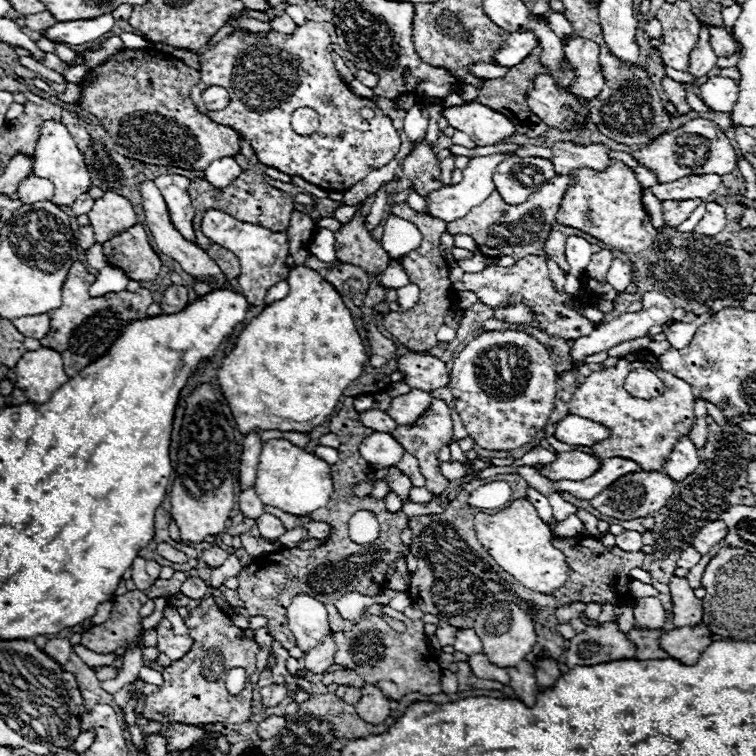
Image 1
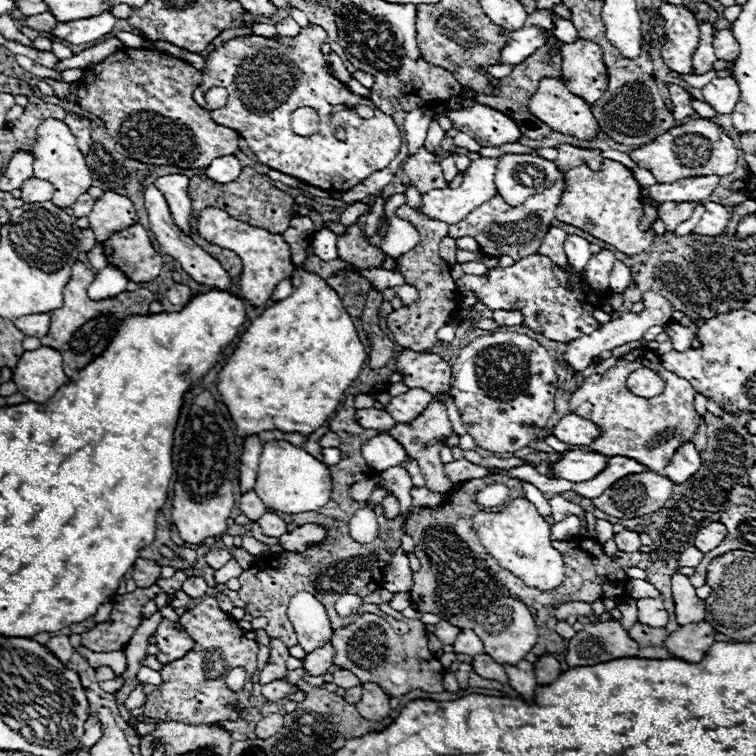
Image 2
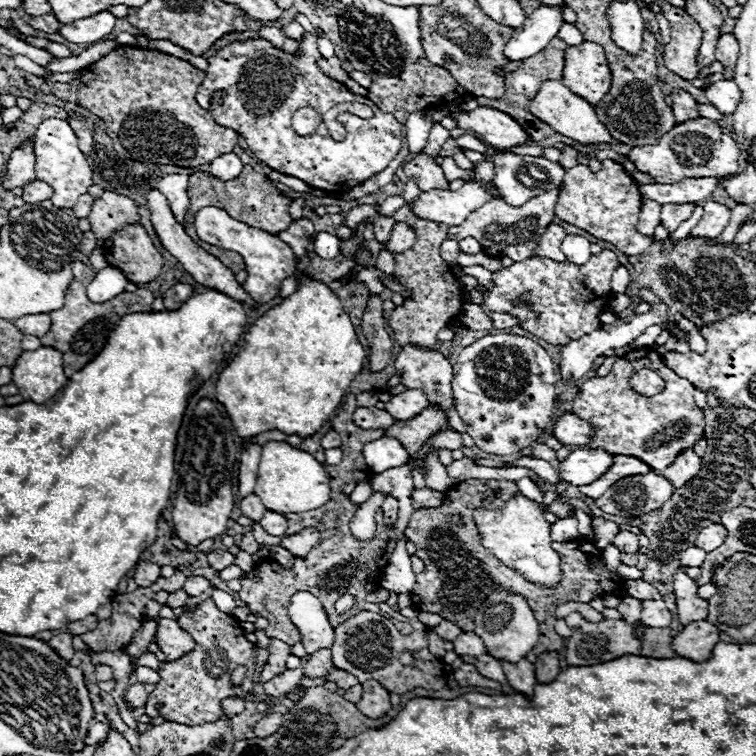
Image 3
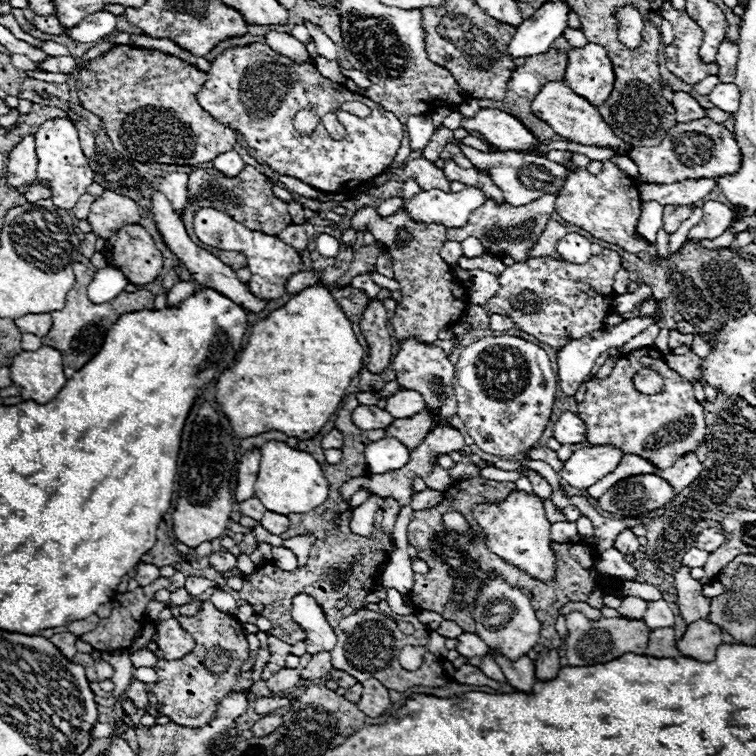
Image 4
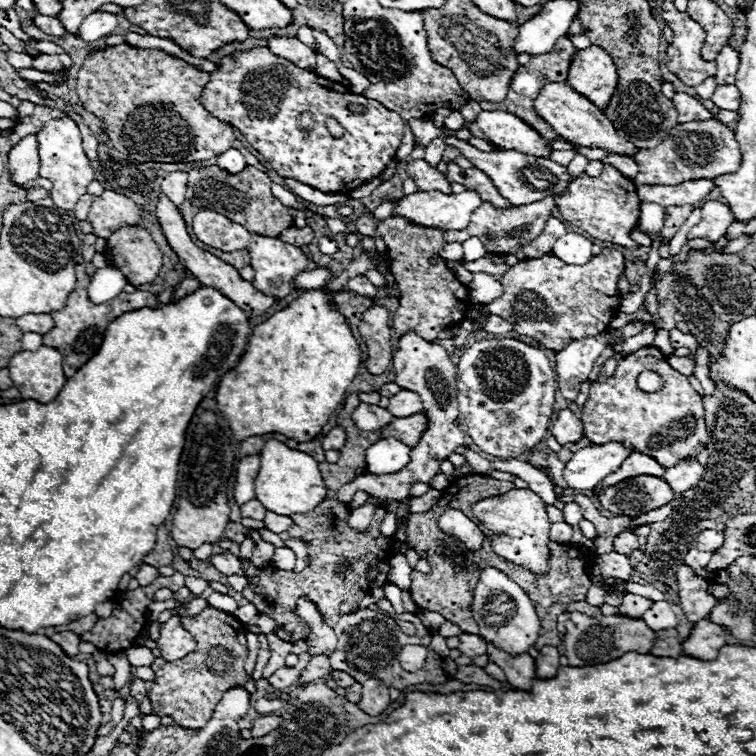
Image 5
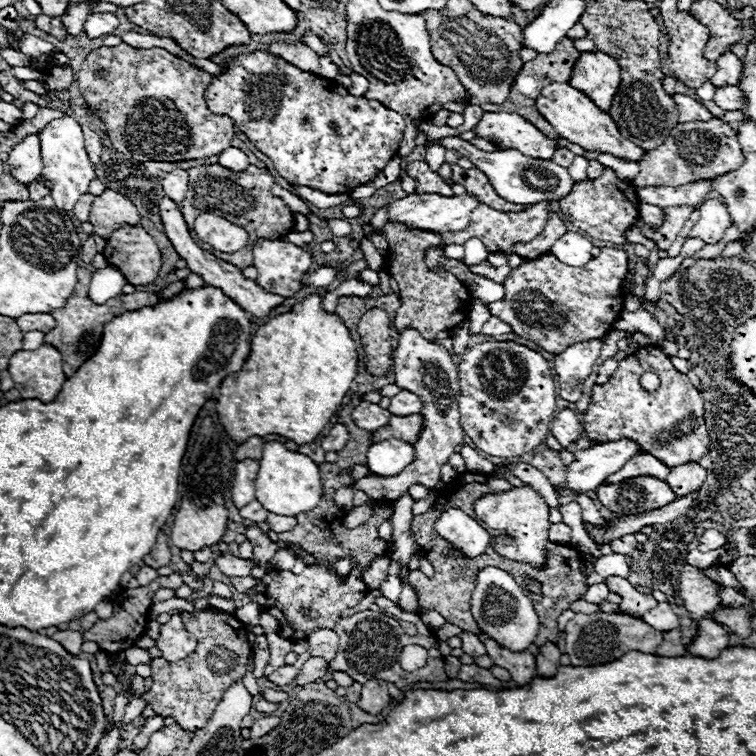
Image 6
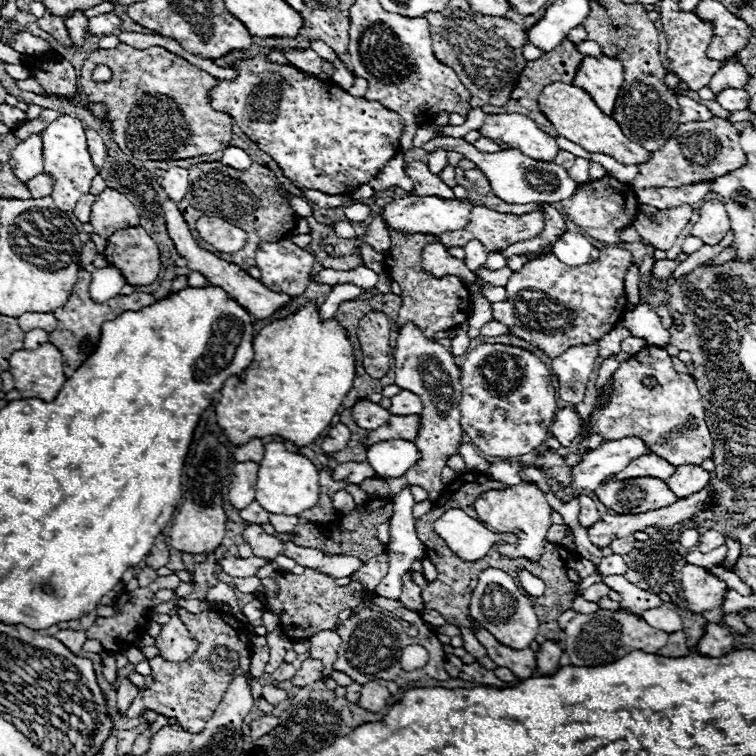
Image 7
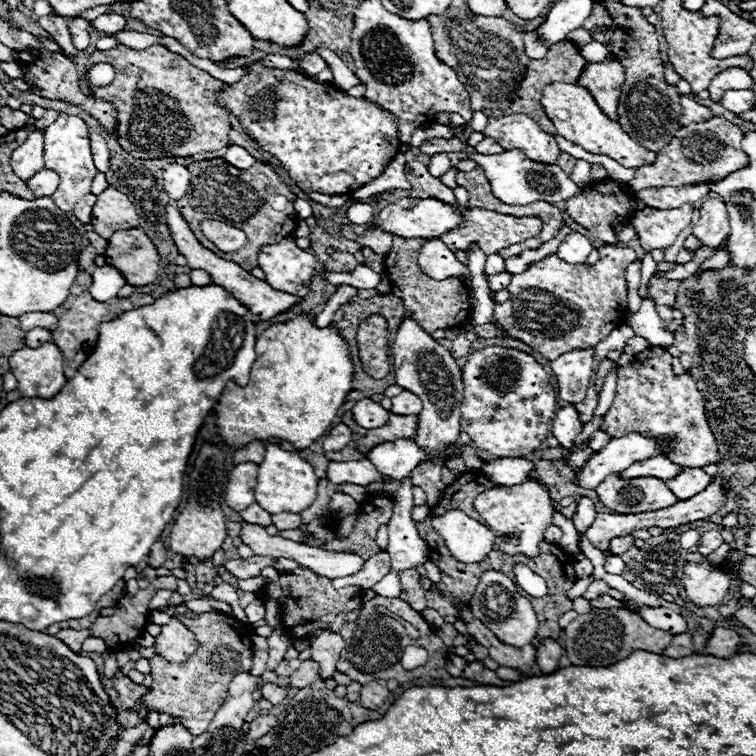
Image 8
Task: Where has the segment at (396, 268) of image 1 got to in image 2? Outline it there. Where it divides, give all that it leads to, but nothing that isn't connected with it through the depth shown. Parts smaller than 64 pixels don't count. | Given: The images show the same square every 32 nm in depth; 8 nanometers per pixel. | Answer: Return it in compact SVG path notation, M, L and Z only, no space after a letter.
M379 268L362 269L362 276L368 280L370 286L374 286L374 290L383 291L386 288L402 286L406 284L404 276L402 276L402 284L398 283L398 270L384 270Z

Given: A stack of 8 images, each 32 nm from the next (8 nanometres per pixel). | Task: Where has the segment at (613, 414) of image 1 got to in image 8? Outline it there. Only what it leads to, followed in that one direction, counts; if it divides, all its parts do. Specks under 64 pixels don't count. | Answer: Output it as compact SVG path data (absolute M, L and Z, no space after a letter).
M651 347L638 356L642 366L630 366L618 370L618 390L614 396L614 404L604 416L602 428L618 438L622 434L640 432L646 436L664 436L676 434L678 444L670 446L666 456L672 462L692 468L704 468L708 464L718 464L722 460L716 438L706 422L706 410L702 406L702 396L696 388L696 382L684 382L682 376L672 374L672 356L668 350Z

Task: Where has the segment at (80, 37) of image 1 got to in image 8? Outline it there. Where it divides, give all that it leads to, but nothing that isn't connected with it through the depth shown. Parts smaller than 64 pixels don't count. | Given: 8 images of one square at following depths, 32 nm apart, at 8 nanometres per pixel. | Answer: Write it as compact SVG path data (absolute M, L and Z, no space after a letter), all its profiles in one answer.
M102 14L92 22L92 26L100 32L116 34L116 32L122 32L126 28L126 18L120 14Z

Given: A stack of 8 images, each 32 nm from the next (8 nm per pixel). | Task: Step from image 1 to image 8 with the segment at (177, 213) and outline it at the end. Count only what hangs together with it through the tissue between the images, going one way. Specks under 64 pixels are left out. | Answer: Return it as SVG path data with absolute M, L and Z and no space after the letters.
M168 164L162 178L164 178L164 190L170 194L170 198L178 200L178 198L182 198L182 194L186 194L186 188L190 182L190 172L186 166Z

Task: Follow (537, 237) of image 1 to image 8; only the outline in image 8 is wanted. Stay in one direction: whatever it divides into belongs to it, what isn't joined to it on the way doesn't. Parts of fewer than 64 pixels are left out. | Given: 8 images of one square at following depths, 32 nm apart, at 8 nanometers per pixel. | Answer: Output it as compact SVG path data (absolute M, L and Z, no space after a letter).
M474 208L470 210L462 224L454 230L448 230L444 234L440 234L440 240L454 252L462 250L468 254L468 248L470 244L478 244L478 248L490 256L490 254L496 254L498 250L502 248L508 248L512 244L520 244L528 238L534 238L538 236L538 232L542 230L542 222L538 218L518 218L518 216L510 216L510 214L498 214L498 212L492 212L492 210L484 210L484 208Z

